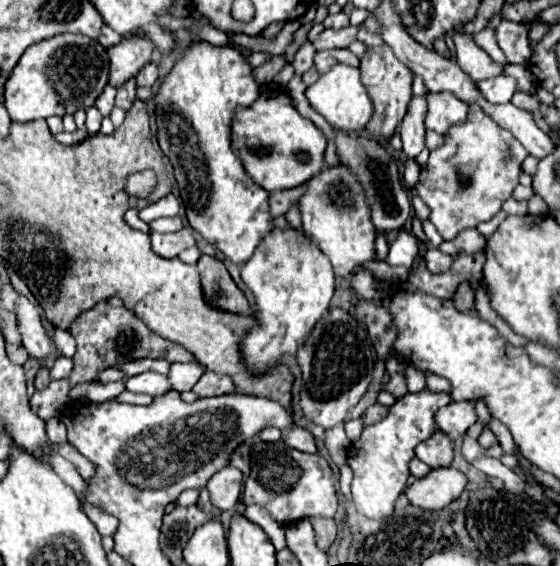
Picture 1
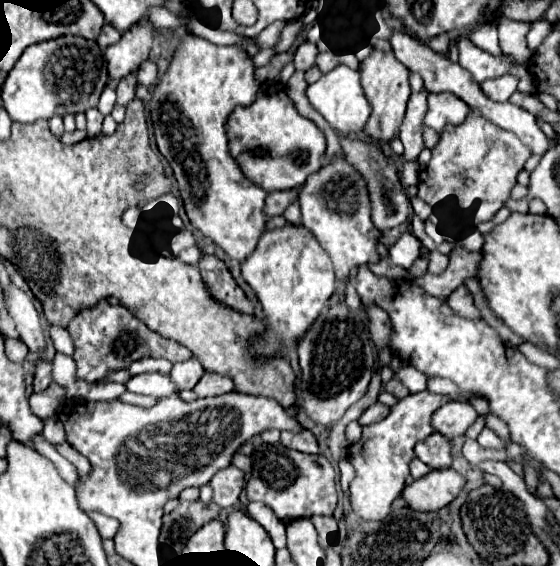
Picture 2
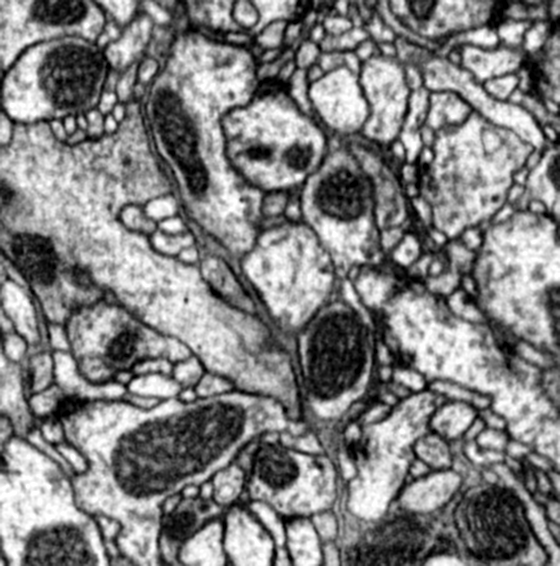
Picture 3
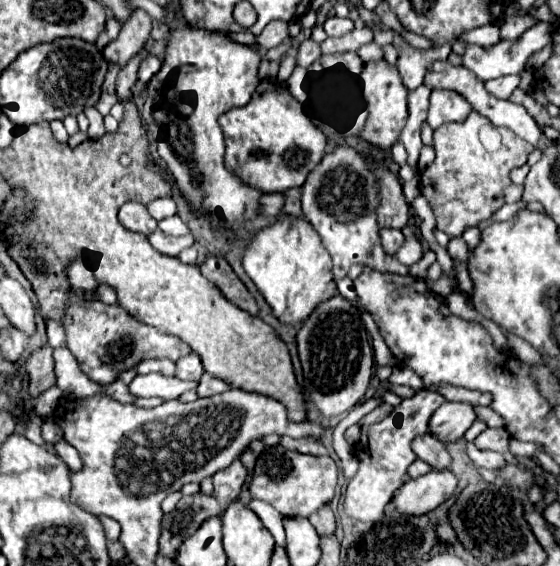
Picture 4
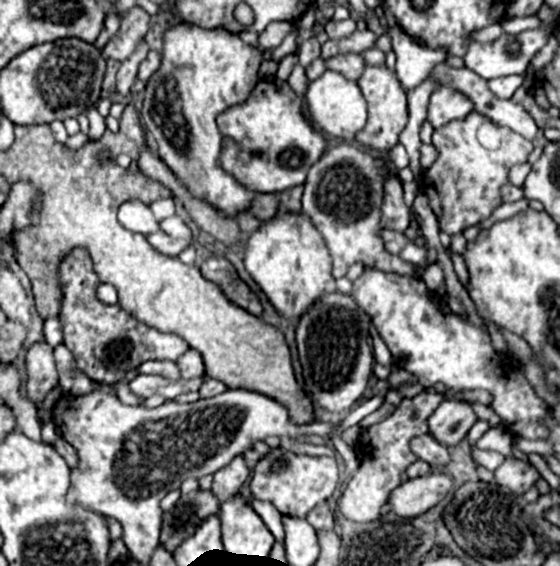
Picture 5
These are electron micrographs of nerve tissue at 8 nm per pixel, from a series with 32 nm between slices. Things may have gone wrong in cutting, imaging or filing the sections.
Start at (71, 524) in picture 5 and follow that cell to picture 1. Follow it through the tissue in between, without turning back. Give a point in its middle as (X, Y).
(53, 557)

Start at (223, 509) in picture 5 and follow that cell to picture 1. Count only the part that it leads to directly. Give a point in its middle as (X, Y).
(254, 559)

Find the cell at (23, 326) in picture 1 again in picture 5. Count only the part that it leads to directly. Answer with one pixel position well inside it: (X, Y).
(10, 294)

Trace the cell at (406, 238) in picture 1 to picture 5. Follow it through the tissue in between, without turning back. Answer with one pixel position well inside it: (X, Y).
(415, 255)

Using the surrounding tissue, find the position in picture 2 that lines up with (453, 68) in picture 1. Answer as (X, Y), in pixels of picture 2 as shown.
(453, 68)

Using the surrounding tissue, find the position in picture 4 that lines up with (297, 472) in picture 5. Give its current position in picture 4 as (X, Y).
(297, 472)

